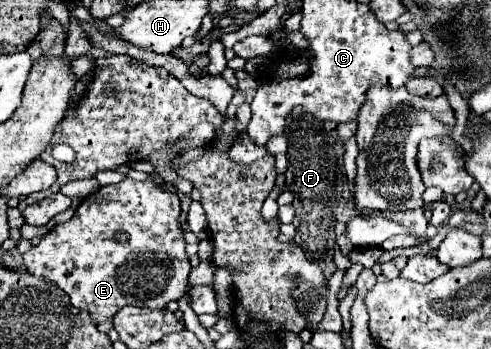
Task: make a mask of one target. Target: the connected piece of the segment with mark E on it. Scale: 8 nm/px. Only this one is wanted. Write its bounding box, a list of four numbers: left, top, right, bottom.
[22,178,190,324]

